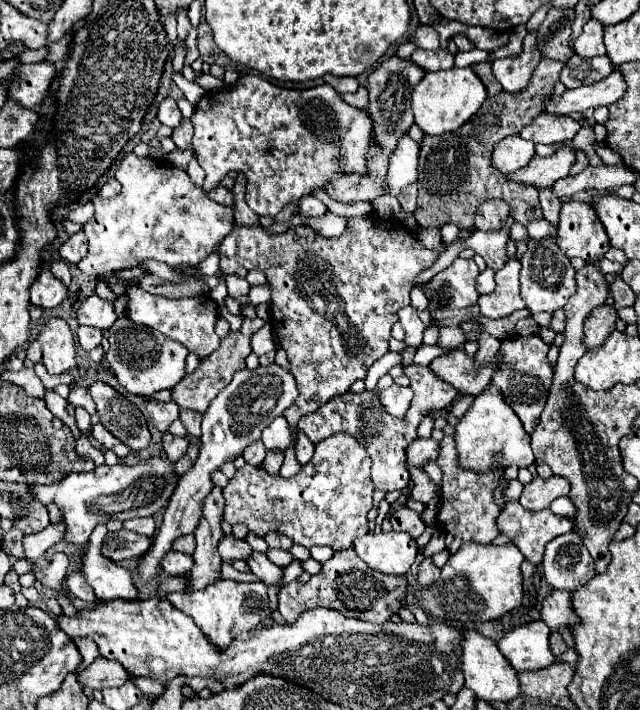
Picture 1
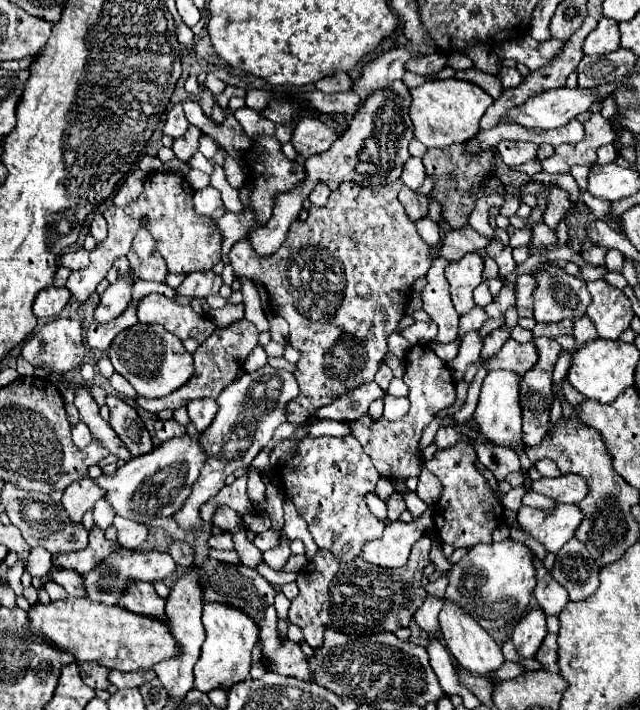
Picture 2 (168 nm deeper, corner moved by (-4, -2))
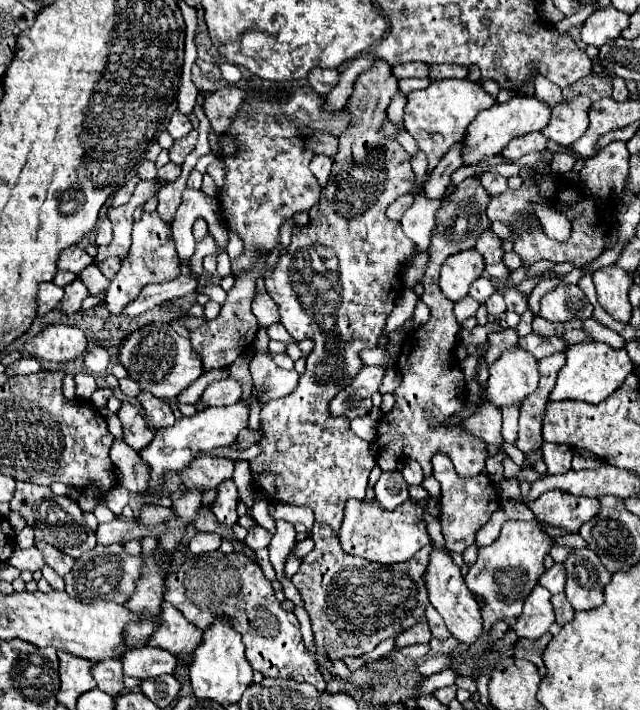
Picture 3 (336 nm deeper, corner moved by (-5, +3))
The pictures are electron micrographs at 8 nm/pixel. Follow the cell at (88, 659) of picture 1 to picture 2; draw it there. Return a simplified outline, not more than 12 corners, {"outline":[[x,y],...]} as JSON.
{"outline":[[83,663],[81,679],[93,689],[107,689],[109,669]]}

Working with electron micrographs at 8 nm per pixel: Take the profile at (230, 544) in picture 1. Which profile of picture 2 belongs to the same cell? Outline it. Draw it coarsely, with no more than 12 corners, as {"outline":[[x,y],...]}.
{"outline":[[229,533],[209,537],[211,549],[233,549],[233,539]]}

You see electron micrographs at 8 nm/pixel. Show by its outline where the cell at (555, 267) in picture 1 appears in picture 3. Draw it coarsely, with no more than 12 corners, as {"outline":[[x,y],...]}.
{"outline":[[560,284],[540,300],[550,322],[592,318],[578,284]]}

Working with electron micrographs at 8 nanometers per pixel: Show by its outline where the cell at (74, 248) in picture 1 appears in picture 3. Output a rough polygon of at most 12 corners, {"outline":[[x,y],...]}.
{"outline":[[78,246],[60,252],[58,268],[78,274],[94,258]]}

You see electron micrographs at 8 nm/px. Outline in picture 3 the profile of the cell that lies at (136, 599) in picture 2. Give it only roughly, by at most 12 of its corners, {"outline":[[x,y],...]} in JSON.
{"outline":[[168,602],[160,620],[152,644],[172,654],[200,644],[202,630]]}

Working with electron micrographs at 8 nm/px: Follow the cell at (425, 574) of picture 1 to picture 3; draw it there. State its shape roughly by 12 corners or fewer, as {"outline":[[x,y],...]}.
{"outline":[[426,616],[396,636],[396,646],[432,640]]}

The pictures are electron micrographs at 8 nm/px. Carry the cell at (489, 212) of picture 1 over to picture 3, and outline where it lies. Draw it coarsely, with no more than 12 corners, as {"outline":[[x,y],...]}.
{"outline":[[486,172],[480,182],[490,196],[508,190],[506,178]]}

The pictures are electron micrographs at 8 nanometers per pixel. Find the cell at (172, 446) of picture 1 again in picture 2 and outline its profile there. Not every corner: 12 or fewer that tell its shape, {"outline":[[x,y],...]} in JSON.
{"outline":[[171,419],[155,421],[159,441],[185,435],[185,427]]}

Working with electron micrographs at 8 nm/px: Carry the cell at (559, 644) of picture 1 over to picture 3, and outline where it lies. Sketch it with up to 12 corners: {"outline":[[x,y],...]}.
{"outline":[[546,632],[540,640],[518,640],[514,656],[544,666],[542,652],[552,638]]}

